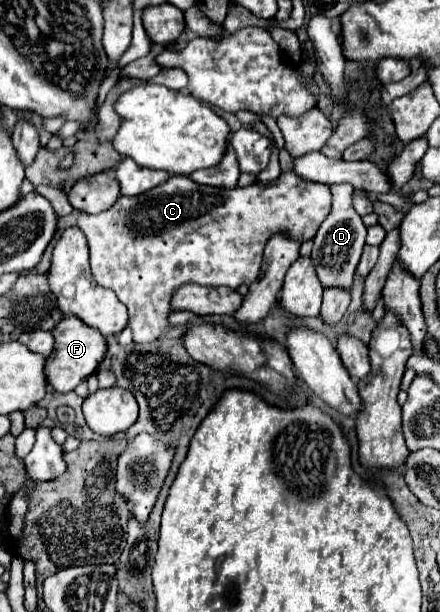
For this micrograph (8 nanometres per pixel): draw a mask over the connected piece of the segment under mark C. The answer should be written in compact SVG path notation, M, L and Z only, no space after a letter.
M284 174L270 184L250 184L246 188L236 186L232 190L202 186L190 178L168 178L164 184L144 194L120 196L112 208L100 214L80 214L78 228L88 238L94 280L102 288L114 290L120 302L126 304L130 314L128 326L134 332L134 342L152 344L164 338L174 326L168 320L168 316L174 312L170 300L180 286L250 286L260 274L266 242L274 234L284 234L300 244L312 240L318 226L330 214L330 202L332 194L326 184L284 184Z

